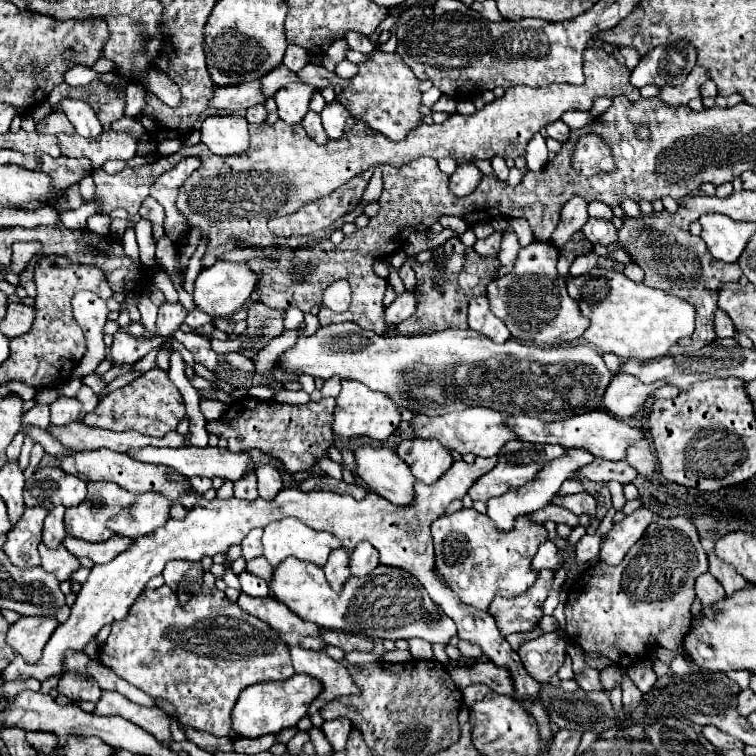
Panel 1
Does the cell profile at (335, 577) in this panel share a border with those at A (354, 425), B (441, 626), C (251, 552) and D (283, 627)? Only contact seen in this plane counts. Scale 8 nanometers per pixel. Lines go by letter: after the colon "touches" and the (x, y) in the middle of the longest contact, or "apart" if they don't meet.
A: apart
B: touches (330, 585)
C: apart
D: apart

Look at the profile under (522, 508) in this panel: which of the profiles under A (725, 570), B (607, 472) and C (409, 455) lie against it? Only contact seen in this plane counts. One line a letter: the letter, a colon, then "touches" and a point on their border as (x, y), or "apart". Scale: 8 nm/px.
A: apart
B: touches (582, 466)
C: apart

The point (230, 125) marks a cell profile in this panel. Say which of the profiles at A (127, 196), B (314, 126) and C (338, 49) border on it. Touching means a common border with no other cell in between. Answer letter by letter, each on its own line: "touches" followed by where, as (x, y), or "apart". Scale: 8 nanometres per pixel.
A: touches (232, 154)
B: apart
C: apart

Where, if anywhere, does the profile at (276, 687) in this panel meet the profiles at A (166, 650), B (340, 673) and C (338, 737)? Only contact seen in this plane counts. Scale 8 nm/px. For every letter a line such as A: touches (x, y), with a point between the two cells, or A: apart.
A: touches (243, 690)
B: touches (314, 678)
C: apart

